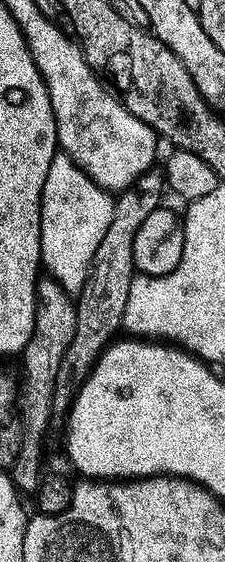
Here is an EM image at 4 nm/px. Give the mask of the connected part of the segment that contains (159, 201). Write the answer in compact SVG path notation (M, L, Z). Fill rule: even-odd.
M152 171L118 194L113 223L109 223L109 231L105 239L101 239L101 247L97 247L95 262L91 265L91 274L85 287L77 294L77 335L73 335L73 343L69 343L69 351L65 351L65 363L61 363L61 371L57 375L56 414L70 414L79 389L89 379L100 355L120 336L125 307L129 305L129 291L137 276L133 243L137 243L137 231L141 231L145 219L149 219L149 215L153 215L153 211L164 204L163 193L164 174Z

